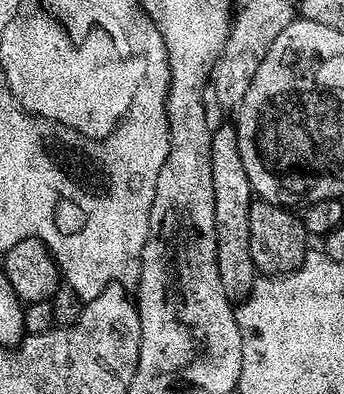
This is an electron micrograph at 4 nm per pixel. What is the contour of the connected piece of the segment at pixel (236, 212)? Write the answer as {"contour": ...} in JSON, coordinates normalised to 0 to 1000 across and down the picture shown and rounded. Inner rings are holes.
{"contour":[[[631,330],[616,345],[616,447],[622,449],[622,551],[628,553],[628,673],[642,734],[666,761],[718,754],[738,736],[733,706],[747,688],[727,652],[727,551],[721,533],[738,510],[738,487],[703,419],[686,365],[683,330]]]}

